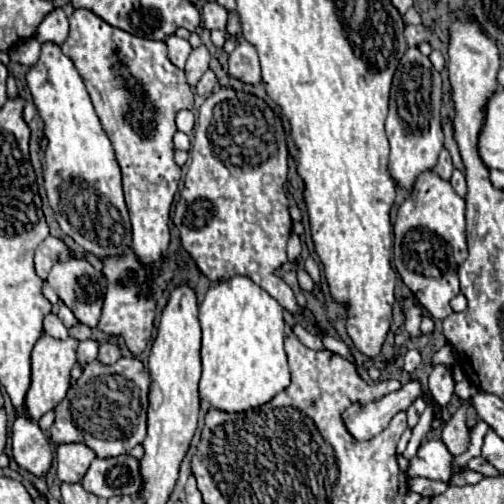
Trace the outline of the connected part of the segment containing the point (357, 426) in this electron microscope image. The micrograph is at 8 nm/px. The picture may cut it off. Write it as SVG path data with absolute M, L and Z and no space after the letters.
M412 379L406 385L402 385L402 389L392 391L378 401L370 401L364 405L352 403L348 409L344 409L342 421L356 441L372 439L388 427L390 419L396 413L406 411L412 405L412 401L420 395L420 391L422 383L418 379Z

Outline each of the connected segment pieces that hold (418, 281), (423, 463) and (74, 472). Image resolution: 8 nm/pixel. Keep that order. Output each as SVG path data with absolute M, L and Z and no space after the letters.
M424 171L404 205L398 209L394 225L394 267L404 285L416 295L432 319L446 319L452 313L450 299L458 295L458 267L468 257L464 199L434 171Z
M430 439L422 443L408 469L410 477L426 477L444 483L448 483L454 473L460 473L460 467L454 465L452 453L440 439Z
M68 443L68 445L58 445L56 451L56 475L60 481L66 483L80 483L82 477L86 475L86 469L94 461L96 453L82 443Z

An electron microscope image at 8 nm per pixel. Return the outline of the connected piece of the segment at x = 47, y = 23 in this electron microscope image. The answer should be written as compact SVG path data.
M58 7L42 19L42 23L36 31L36 39L40 43L52 41L56 45L62 45L62 41L66 41L66 37L68 37L68 17L66 17L64 9Z

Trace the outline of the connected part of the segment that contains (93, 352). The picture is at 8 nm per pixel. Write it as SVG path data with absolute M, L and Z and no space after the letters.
M88 339L88 341L80 341L80 347L76 351L76 361L80 367L84 367L86 363L94 361L98 355L98 343L94 339Z

